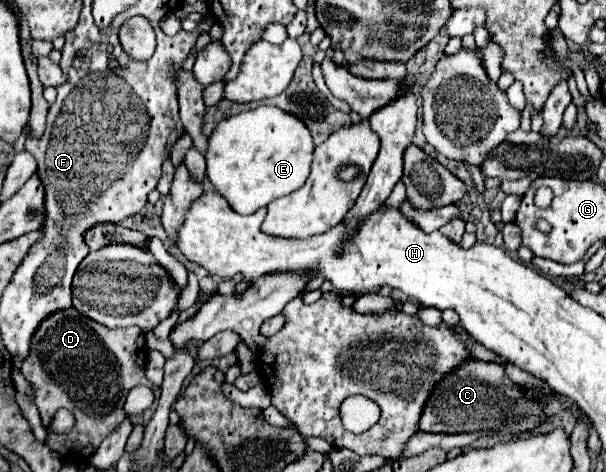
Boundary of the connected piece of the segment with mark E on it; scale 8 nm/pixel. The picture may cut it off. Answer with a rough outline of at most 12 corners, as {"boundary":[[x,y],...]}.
{"boundary":[[276,106],[222,120],[206,176],[238,214],[304,186],[312,134]]}

